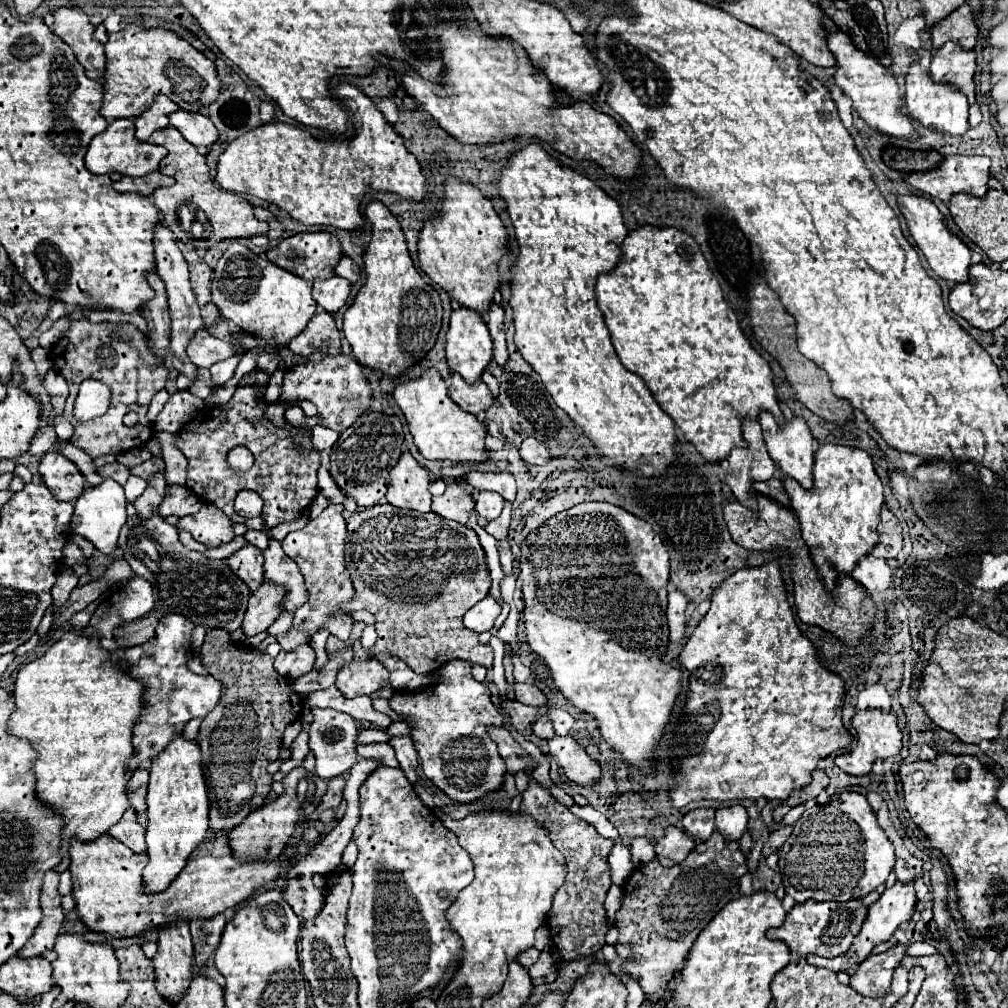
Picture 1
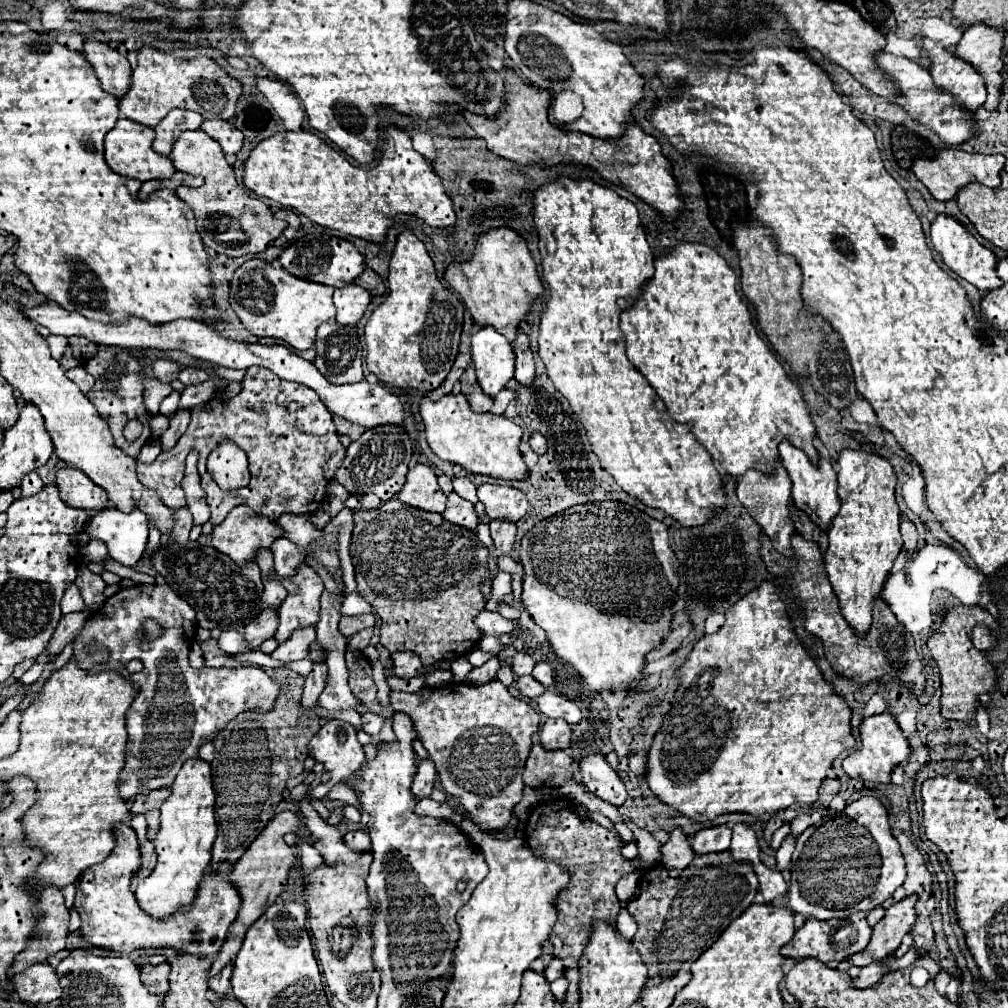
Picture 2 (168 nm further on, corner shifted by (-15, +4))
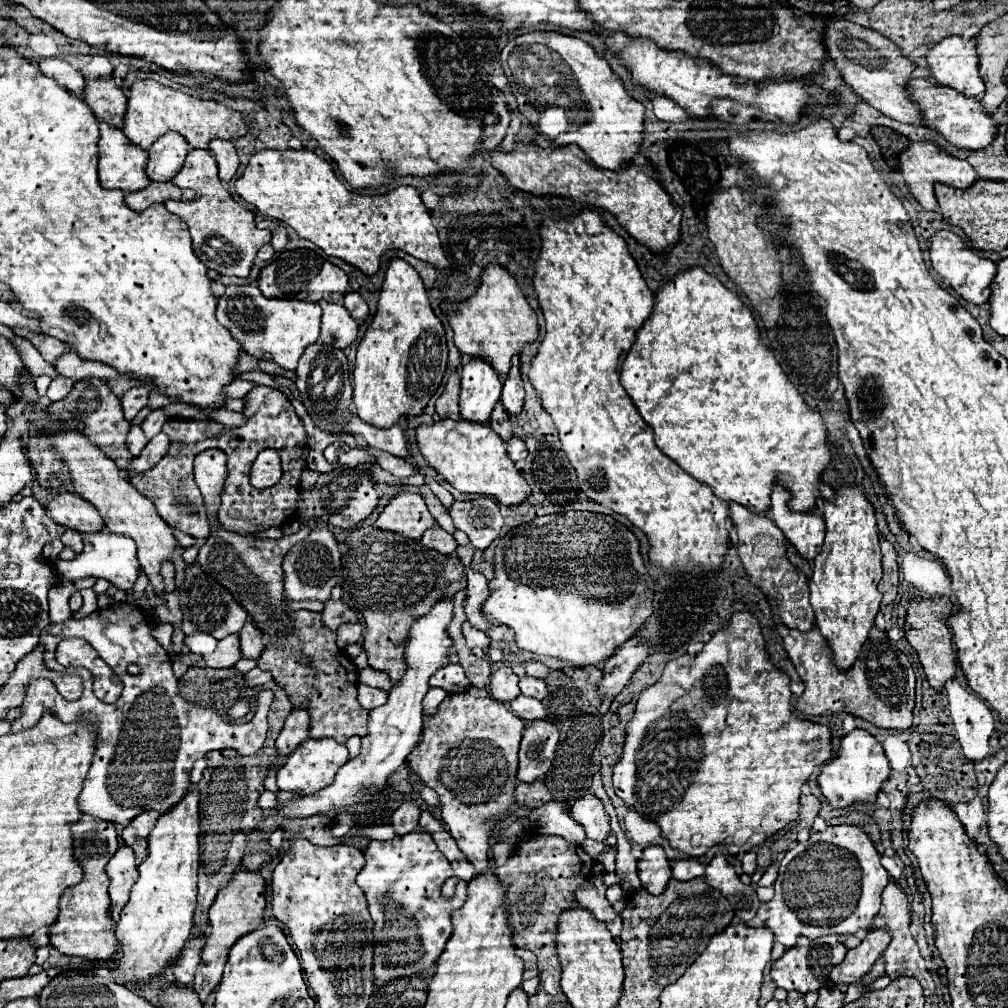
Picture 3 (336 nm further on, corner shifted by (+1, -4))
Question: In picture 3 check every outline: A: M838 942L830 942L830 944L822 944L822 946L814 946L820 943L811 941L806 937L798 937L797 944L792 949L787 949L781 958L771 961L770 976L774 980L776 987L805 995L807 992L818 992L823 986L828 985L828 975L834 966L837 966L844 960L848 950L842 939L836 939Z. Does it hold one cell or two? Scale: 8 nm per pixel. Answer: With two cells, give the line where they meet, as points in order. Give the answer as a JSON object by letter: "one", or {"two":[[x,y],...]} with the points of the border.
{"A":"one"}

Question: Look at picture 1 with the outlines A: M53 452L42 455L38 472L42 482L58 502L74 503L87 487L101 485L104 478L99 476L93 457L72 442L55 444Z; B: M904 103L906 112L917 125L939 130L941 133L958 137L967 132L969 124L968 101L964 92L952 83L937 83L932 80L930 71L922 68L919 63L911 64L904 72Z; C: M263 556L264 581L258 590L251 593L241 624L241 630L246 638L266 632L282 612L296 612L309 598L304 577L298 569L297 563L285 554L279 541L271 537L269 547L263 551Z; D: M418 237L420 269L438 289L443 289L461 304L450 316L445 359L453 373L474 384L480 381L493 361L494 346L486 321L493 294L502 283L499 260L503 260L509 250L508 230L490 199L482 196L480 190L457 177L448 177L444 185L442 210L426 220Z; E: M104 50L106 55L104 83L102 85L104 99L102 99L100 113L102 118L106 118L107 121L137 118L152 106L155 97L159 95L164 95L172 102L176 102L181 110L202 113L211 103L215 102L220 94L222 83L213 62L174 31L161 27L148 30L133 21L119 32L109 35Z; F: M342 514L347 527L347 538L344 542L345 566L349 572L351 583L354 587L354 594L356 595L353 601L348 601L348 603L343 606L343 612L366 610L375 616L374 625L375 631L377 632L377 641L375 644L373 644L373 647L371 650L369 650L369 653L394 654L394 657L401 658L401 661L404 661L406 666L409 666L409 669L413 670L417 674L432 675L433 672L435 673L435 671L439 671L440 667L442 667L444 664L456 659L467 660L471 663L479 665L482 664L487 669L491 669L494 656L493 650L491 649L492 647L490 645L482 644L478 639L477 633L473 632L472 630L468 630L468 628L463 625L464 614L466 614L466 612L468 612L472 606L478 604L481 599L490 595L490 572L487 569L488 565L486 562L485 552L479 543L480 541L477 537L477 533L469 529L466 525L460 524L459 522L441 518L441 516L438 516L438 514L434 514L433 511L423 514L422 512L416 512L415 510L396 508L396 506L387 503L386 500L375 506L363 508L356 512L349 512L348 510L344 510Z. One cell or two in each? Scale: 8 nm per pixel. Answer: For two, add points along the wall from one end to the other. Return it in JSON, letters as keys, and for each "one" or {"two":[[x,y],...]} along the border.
{"A":{"two":[[54,451],[56,450],[61,453],[76,467],[85,479],[87,486]]},"B":"one","C":{"two":[[264,581],[277,584],[284,592],[284,597],[279,604],[282,611]]},"D":{"two":[[461,307],[472,309],[485,321]]},"E":"one","F":"one"}

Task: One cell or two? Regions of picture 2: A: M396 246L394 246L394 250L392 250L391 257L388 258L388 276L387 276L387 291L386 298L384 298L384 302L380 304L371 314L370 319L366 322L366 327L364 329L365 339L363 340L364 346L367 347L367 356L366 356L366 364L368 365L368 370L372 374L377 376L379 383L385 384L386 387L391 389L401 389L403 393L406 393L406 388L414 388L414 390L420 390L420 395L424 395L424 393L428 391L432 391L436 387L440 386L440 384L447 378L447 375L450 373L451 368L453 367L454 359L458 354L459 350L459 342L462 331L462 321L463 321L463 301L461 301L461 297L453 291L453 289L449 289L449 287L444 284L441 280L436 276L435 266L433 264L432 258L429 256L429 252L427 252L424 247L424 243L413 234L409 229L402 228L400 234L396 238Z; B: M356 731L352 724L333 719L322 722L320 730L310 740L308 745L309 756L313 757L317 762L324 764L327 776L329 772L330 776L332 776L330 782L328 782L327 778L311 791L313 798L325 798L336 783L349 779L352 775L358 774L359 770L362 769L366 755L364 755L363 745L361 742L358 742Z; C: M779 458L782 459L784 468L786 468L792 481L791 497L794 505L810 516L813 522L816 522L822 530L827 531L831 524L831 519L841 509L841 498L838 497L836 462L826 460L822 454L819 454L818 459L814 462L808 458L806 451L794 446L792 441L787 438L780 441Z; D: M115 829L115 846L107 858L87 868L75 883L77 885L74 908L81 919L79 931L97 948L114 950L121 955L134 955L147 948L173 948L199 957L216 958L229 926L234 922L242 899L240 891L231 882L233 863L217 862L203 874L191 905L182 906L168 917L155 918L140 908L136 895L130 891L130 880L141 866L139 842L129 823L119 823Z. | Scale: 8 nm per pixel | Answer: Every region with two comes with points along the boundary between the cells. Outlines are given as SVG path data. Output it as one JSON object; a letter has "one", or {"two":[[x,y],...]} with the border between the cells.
{"A":"one","B":"one","C":"one","D":"one"}

